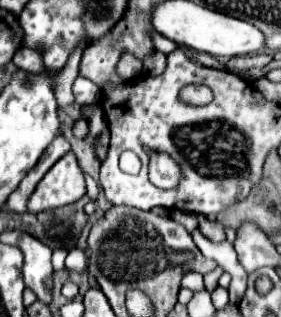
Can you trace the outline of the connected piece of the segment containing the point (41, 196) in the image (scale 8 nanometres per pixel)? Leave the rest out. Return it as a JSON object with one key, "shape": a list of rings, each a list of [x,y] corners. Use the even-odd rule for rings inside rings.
{"shape":[[[68,152],[40,180],[36,192],[28,200],[28,210],[32,214],[40,214],[44,210],[62,208],[78,202],[84,194],[86,194],[84,174],[78,166],[74,152]]]}

